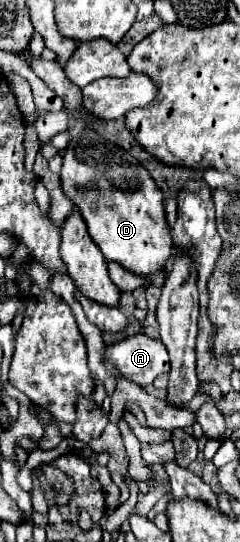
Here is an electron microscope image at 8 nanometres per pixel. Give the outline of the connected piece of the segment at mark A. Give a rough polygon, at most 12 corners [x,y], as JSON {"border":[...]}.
{"border":[[144,334],[106,346],[104,366],[138,386],[170,372],[166,346]]}

